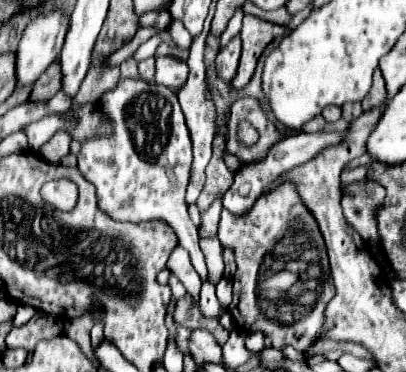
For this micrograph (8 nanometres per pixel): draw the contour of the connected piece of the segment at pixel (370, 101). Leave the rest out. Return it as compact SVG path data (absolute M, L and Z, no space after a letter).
M376 69L376 71L374 71L374 85L372 85L370 93L368 93L368 95L364 97L364 101L362 101L362 107L364 107L364 111L368 111L368 109L376 107L380 101L384 101L384 97L386 97L384 79L382 79L382 73L380 73L380 69Z

